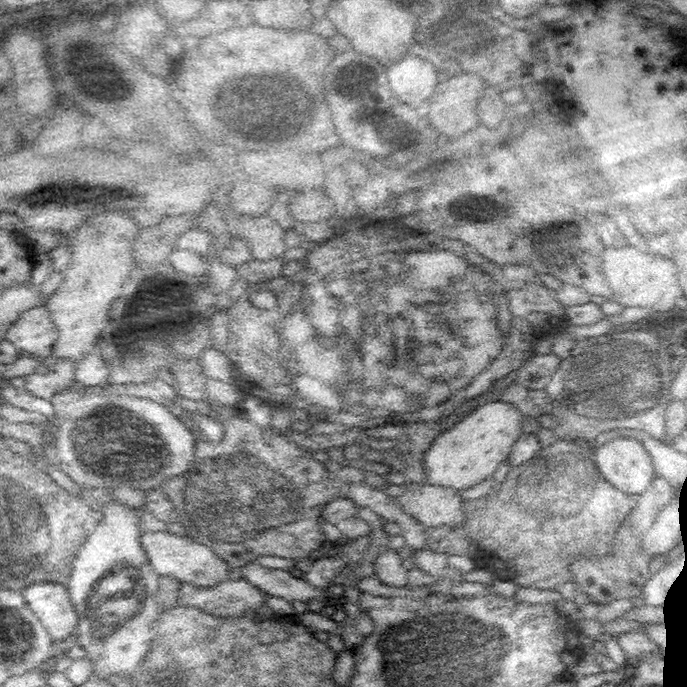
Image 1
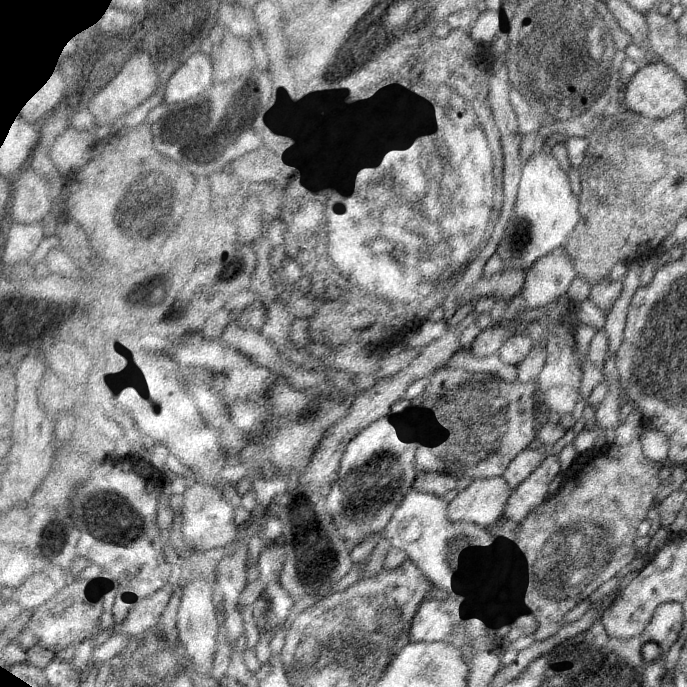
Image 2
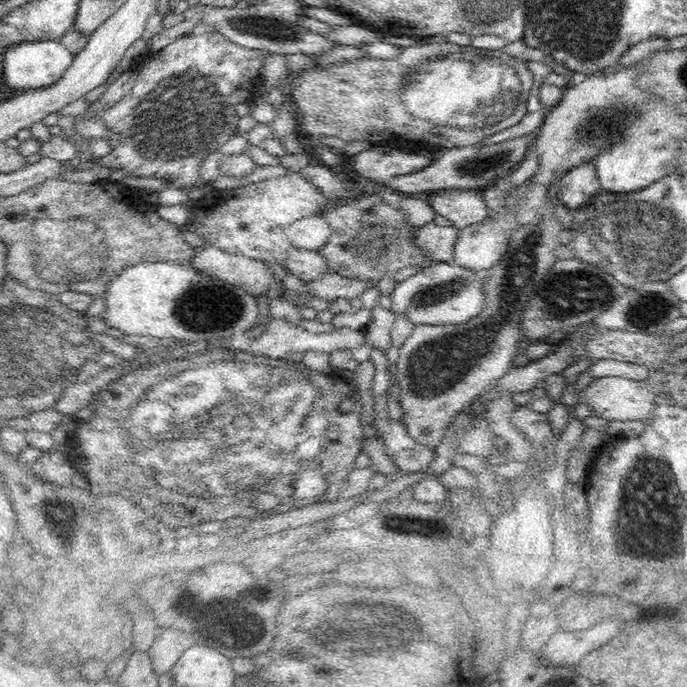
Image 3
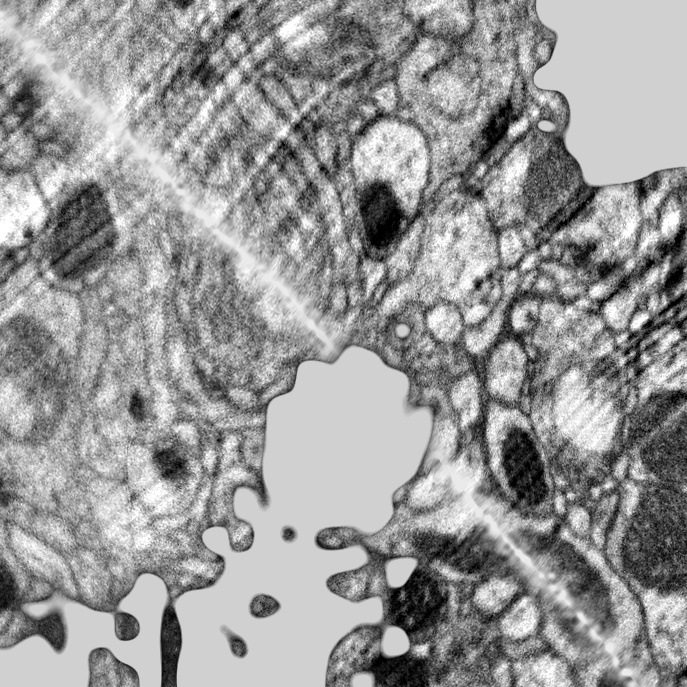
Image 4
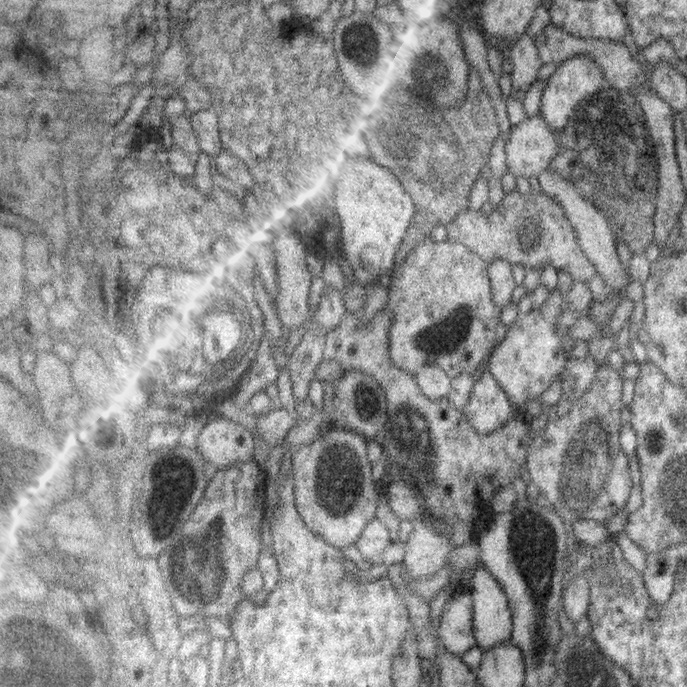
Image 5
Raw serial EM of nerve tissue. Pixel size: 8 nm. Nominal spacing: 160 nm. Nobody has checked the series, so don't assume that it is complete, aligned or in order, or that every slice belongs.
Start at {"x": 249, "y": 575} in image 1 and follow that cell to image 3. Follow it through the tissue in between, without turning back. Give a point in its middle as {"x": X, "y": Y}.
{"x": 461, "y": 166}

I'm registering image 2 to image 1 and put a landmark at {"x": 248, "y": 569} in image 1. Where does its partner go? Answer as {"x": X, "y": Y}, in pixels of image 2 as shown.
{"x": 531, "y": 458}

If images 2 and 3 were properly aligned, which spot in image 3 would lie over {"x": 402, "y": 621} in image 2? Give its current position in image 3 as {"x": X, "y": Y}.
{"x": 582, "y": 196}

